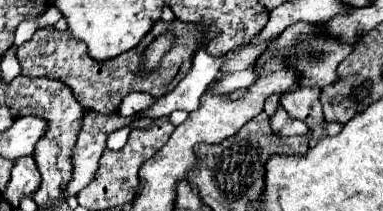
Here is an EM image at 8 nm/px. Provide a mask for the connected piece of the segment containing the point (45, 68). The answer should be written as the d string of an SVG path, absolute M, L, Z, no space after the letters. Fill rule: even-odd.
M158 21L152 31L148 33L148 37L144 37L144 41L138 45L138 49L130 49L128 53L116 57L116 61L92 61L92 57L88 57L86 53L86 45L82 41L78 41L76 37L72 37L70 31L56 31L54 27L44 27L44 29L38 29L34 33L34 37L22 45L18 45L16 49L16 57L20 61L20 67L22 67L22 75L26 77L48 77L48 79L58 79L62 81L64 85L68 85L76 97L76 101L84 107L84 109L92 109L96 113L102 113L102 115L110 115L110 113L116 113L122 99L132 93L132 91L140 91L140 93L150 93L154 97L162 97L166 93L170 93L178 83L180 79L188 73L190 69L190 59L194 55L194 49L192 45L184 45L180 47L176 41L174 41L174 47L166 53L164 57L164 75L168 75L168 69L176 69L178 71L178 79L164 79L164 87L144 87L144 83L148 81L148 77L144 77L140 73L140 57L144 55L146 47L158 37L158 35L164 35L164 33L170 33L172 27L176 25L182 25L180 21L174 21L172 25L170 23L164 23L164 21Z

